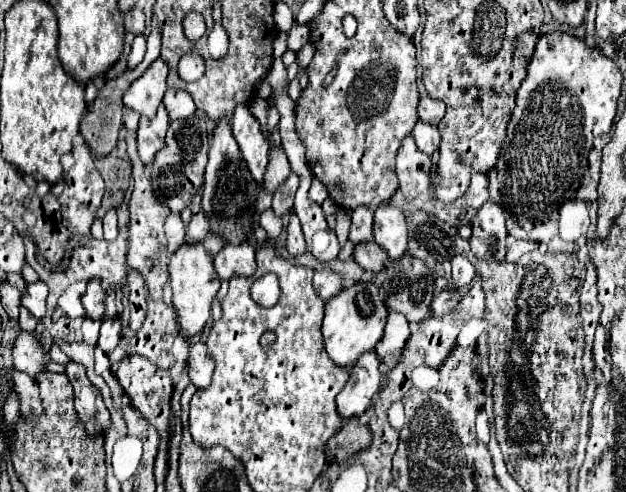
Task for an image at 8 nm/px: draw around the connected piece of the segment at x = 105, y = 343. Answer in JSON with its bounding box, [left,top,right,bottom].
[98,319,122,353]

